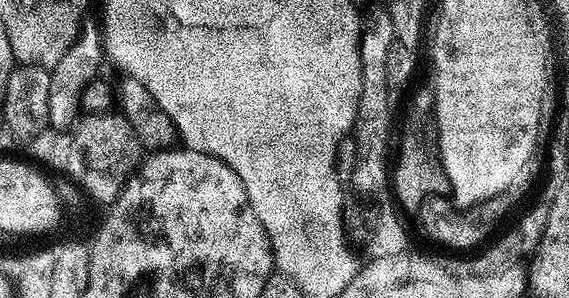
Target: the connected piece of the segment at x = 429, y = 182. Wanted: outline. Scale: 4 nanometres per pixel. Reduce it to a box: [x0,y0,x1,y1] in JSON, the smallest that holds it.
[390,90,451,212]

